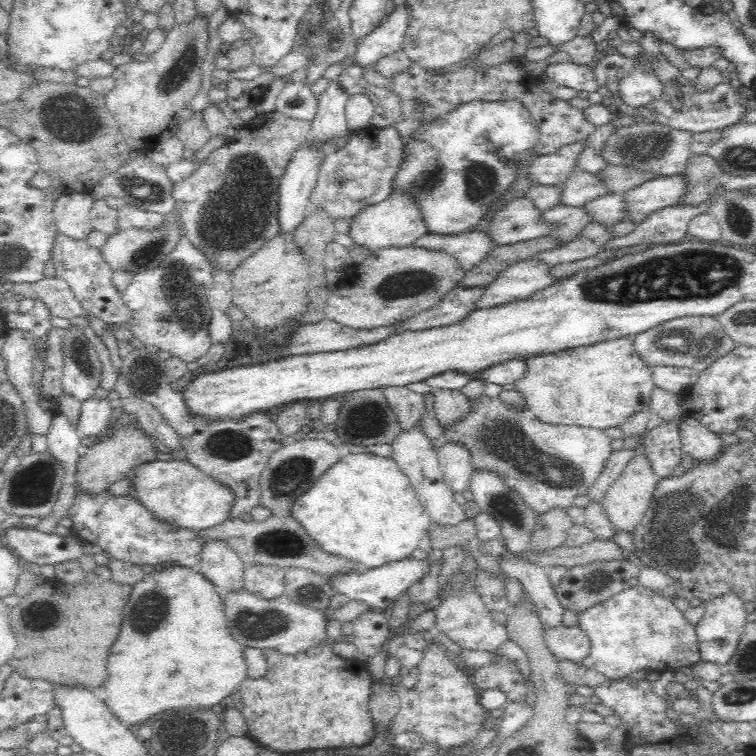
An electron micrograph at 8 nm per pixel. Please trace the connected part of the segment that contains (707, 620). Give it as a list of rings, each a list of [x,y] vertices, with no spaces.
[[[724,594],[703,602],[705,609],[700,621],[694,625],[699,644],[700,661],[724,665],[736,652],[743,627],[746,626],[746,609],[743,600],[735,594]]]

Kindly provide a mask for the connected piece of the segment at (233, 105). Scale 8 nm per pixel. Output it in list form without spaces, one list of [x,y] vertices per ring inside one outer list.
[[[276,72],[262,73],[252,80],[240,80],[238,78],[229,77],[226,83],[226,100],[229,108],[233,111],[242,112],[250,106],[258,106],[263,100],[264,94],[268,92],[268,88],[278,80]]]

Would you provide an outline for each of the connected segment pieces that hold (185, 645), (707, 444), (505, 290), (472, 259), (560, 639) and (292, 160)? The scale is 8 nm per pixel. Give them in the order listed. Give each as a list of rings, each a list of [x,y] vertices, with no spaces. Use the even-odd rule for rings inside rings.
[[[172,564],[156,568],[131,585],[125,608],[122,636],[114,644],[114,656],[108,664],[106,704],[126,725],[142,723],[152,712],[164,712],[186,704],[219,707],[220,701],[236,691],[247,678],[245,646],[232,636],[228,628],[224,594],[198,568]]]
[[[694,419],[686,420],[680,426],[680,436],[683,452],[692,456],[695,466],[716,463],[729,446],[719,434],[709,431]]]
[[[530,257],[510,264],[501,269],[490,284],[483,287],[480,298],[473,304],[474,310],[524,300],[530,294],[554,283],[555,280],[546,275],[546,270],[548,266]]]
[[[428,232],[416,238],[411,244],[413,248],[424,248],[444,252],[456,261],[457,268],[466,273],[474,268],[474,264],[492,248],[492,243],[482,232],[436,233]]]
[[[580,626],[556,628],[547,630],[546,643],[552,649],[554,656],[558,659],[573,660],[580,662],[590,656],[592,641],[590,635]]]
[[[346,128],[329,139],[310,139],[309,136],[306,136],[305,141],[298,143],[294,147],[280,182],[280,223],[282,223],[283,232],[294,232],[297,226],[303,222],[308,211],[310,195],[320,174],[320,166],[324,164],[324,160],[330,154],[340,150],[340,140],[348,138],[352,133]]]

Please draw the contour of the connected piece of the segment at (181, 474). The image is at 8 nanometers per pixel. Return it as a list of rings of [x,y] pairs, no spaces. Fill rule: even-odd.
[[[185,458],[155,460],[137,468],[129,476],[134,478],[132,493],[135,496],[140,497],[158,516],[168,517],[185,528],[203,531],[219,526],[231,518],[236,506],[236,493],[232,486]]]

